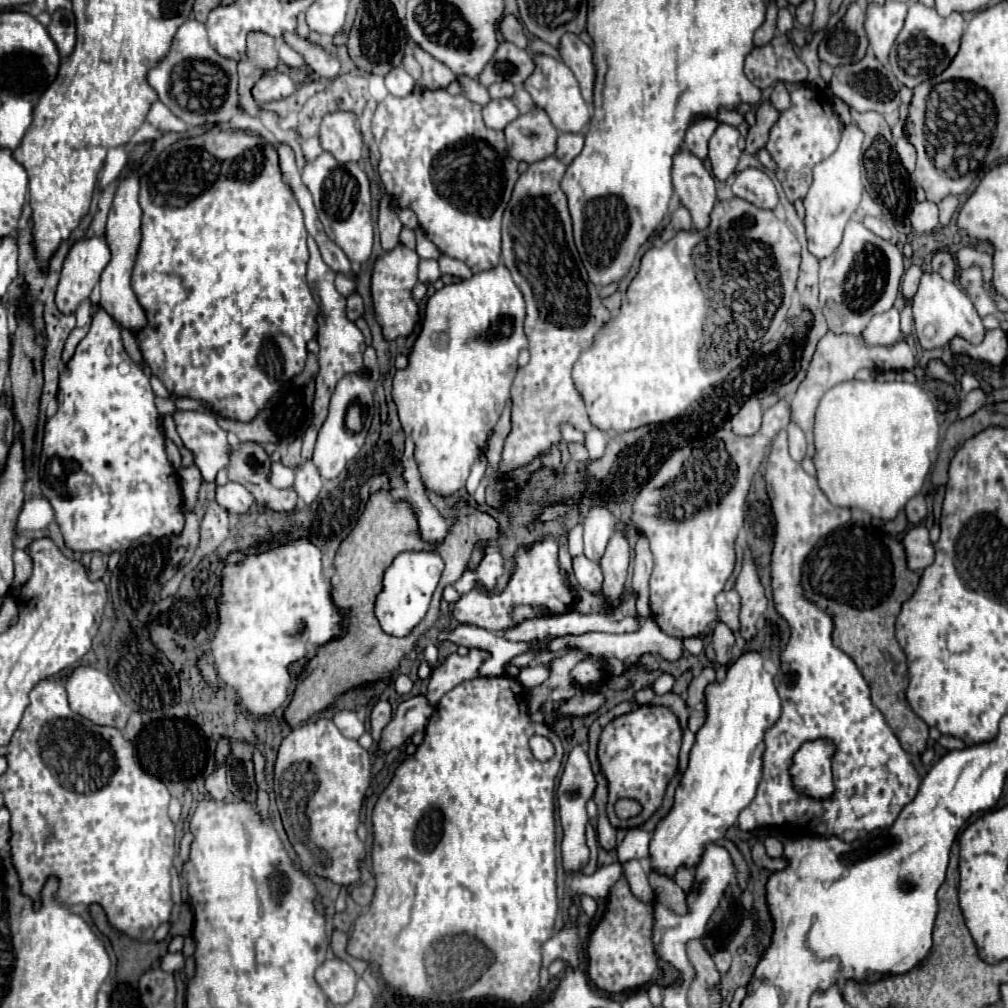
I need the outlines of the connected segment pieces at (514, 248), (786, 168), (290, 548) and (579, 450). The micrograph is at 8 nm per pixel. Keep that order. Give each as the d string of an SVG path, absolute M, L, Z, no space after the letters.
M557 157L531 163L517 179L513 197L503 213L503 263L527 303L525 335L531 353L529 363L517 371L511 389L513 429L499 463L503 475L557 445L561 441L561 423L571 423L579 431L593 427L571 371L581 351L589 349L593 337L611 321L611 313L603 307L597 287L589 281L573 243L567 197L559 187L565 171L567 165Z
M801 85L791 93L791 107L779 115L779 121L771 129L769 143L765 145L765 149L777 163L775 175L781 181L789 203L795 203L797 199L803 199L807 195L813 167L837 149L841 129L843 123L835 115L823 91L817 91L809 85Z
M297 537L261 553L231 551L223 559L221 593L217 599L217 631L211 639L211 657L219 681L239 695L243 709L255 719L271 715L287 701L297 663L303 663L317 647L347 633L351 609L341 609L333 603L333 587L323 575L321 559L321 549L309 537Z
M567 443L567 449L569 449L569 453L571 453L571 457L573 457L575 461L585 463L585 461L589 459L587 449L585 449L585 445L583 445L583 443Z

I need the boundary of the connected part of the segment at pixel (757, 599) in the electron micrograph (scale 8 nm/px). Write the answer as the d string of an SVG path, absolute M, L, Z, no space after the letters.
M745 549L743 569L741 569L739 577L737 577L735 589L741 595L741 615L739 615L739 619L741 619L741 633L749 641L757 633L757 619L763 617L763 613L767 609L765 591L763 591L763 587L759 583L757 569L755 569L755 565L751 561L749 549Z

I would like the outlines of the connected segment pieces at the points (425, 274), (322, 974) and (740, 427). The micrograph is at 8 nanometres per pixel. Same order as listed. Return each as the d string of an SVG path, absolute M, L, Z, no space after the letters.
M435 259L421 261L421 269L419 269L419 281L421 283L429 285L429 283L435 283L439 277L441 277L441 271L439 271L439 265Z
M327 959L325 965L321 965L315 973L323 993L329 997L331 1003L335 1005L345 1005L353 999L355 995L355 985L357 985L357 975L353 967L341 959Z
M757 399L753 401L747 401L739 413L731 419L731 425L733 425L733 433L735 435L753 435L759 431L761 427L761 419L763 419L763 409L759 405Z

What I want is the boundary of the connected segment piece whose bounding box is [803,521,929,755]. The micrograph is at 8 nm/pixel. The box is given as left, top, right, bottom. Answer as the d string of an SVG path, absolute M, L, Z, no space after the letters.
M851 521L817 543L817 549L805 561L803 585L805 597L833 617L833 643L855 661L867 679L873 705L881 709L901 747L911 755L921 755L927 749L929 727L911 711L905 699L907 659L895 639L895 619L901 605L919 585L919 573L907 567L903 543L879 531L879 527L871 527L869 521Z

